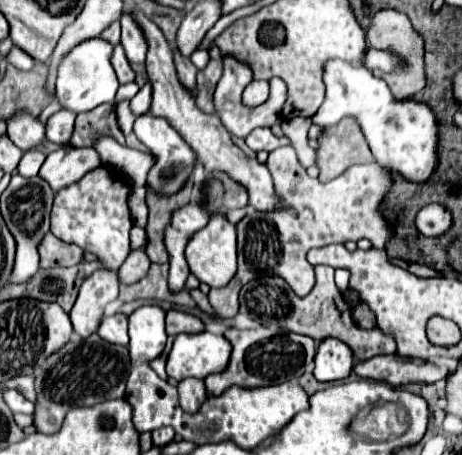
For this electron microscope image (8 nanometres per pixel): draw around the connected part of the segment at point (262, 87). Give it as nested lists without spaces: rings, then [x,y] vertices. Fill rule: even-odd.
[[[253,81],[253,83],[249,83],[245,87],[243,95],[245,95],[243,99],[245,99],[247,105],[261,105],[267,99],[267,95],[269,95],[269,83],[267,81]],[[247,95],[251,95],[253,99],[247,101]]]

